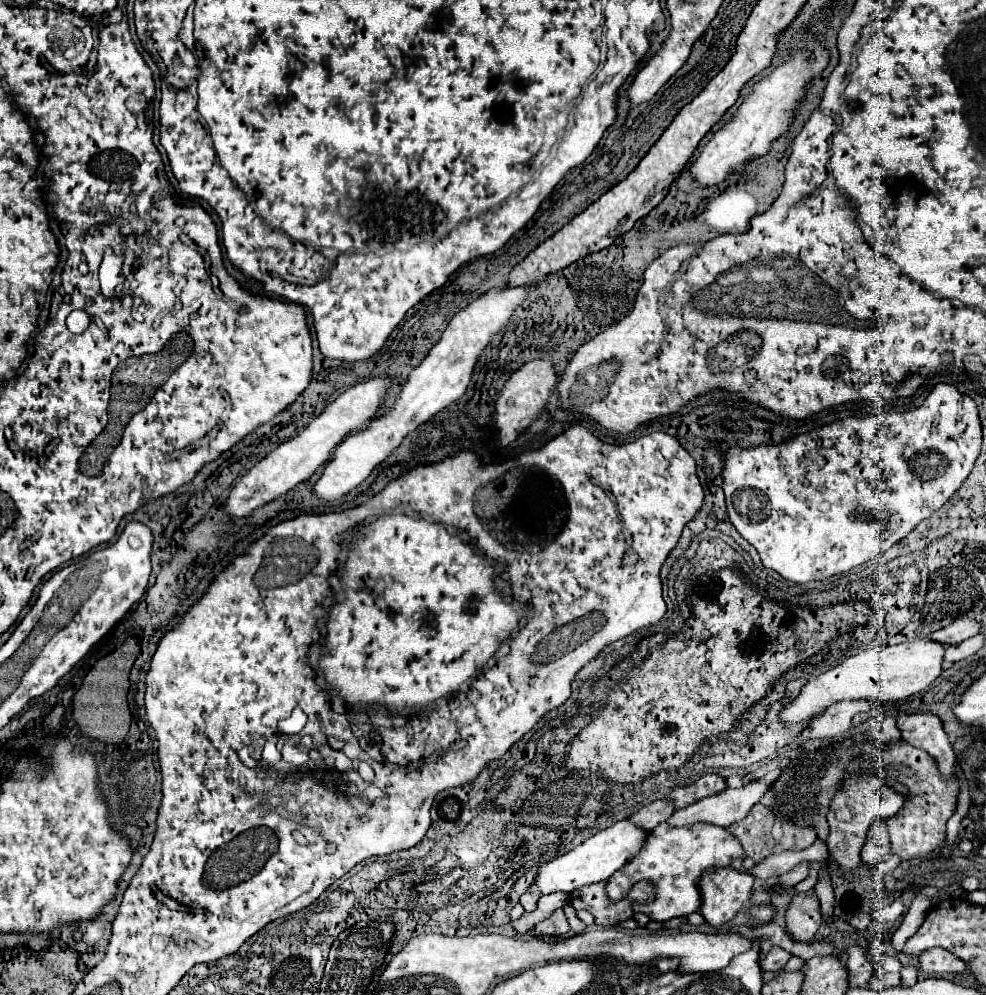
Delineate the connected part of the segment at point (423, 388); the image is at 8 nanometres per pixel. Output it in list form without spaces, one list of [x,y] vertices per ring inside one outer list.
[[[501,284],[497,288],[491,288],[487,294],[477,298],[459,314],[455,314],[445,328],[441,340],[429,350],[427,358],[411,370],[391,410],[371,420],[365,430],[345,436],[345,440],[335,448],[333,458],[325,464],[321,478],[313,486],[313,494],[325,504],[339,500],[341,496],[357,488],[373,472],[373,468],[381,464],[401,444],[401,440],[409,432],[413,432],[419,424],[431,420],[449,404],[457,402],[469,386],[473,366],[479,354],[489,344],[491,336],[495,336],[507,324],[507,320],[523,304],[527,294],[529,288],[507,288],[507,284]]]

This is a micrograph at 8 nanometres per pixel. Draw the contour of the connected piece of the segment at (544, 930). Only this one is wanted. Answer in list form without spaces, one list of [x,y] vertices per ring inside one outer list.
[[[555,910],[547,920],[539,922],[535,928],[533,928],[533,934],[535,936],[565,936],[569,932],[569,922],[563,914],[563,910]]]

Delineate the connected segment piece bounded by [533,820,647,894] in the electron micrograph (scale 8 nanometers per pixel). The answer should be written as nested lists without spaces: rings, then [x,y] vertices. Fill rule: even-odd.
[[[621,820],[613,826],[597,832],[595,836],[587,838],[585,842],[581,842],[571,852],[567,852],[563,856],[557,856],[551,862],[545,862],[539,868],[533,884],[539,888],[541,894],[551,894],[551,892],[557,892],[557,890],[573,892],[575,888],[607,880],[607,878],[611,878],[613,872],[617,872],[633,856],[637,856],[637,852],[643,848],[645,840],[647,840],[647,832],[643,828],[635,828],[633,824],[629,824],[629,820]]]

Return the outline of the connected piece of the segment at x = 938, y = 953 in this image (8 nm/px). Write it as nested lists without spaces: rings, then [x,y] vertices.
[[[931,948],[919,956],[925,974],[963,974],[967,964],[943,948]]]

